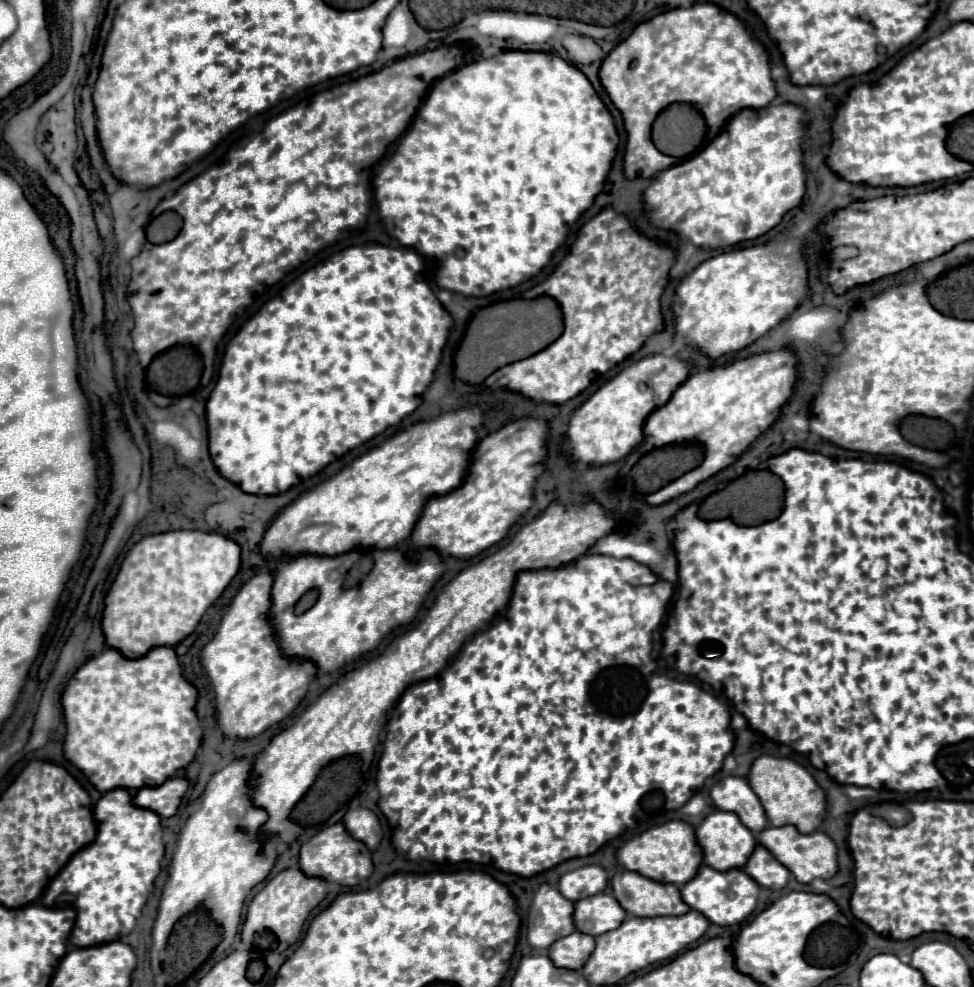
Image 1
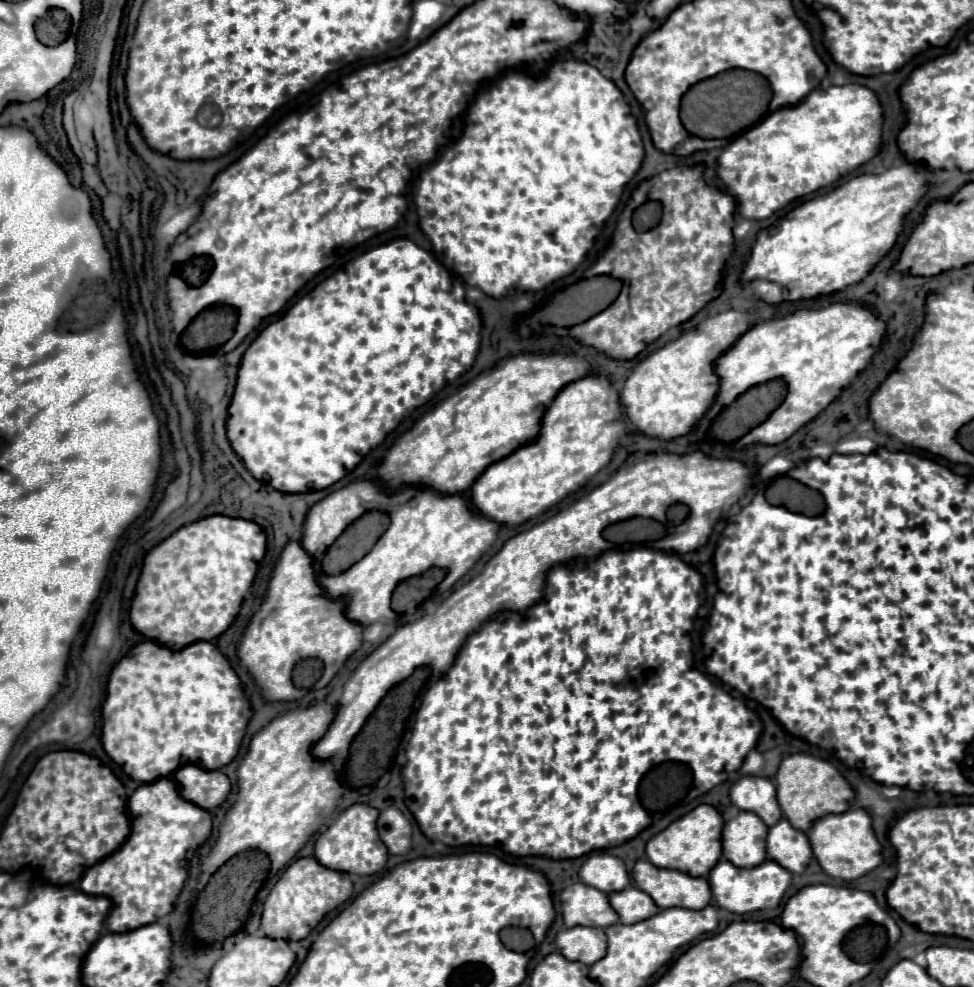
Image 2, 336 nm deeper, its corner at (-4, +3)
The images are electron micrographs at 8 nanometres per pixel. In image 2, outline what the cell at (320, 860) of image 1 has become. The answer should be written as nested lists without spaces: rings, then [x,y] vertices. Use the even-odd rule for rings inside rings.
[[[357,803],[345,809],[335,819],[335,823],[325,833],[319,835],[315,843],[315,859],[329,869],[355,875],[373,875],[381,871],[387,863],[387,849],[377,833],[377,817],[379,809],[365,803]]]

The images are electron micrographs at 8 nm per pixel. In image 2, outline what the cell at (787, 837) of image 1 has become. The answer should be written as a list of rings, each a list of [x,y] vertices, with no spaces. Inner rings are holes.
[[[849,809],[839,815],[825,815],[809,829],[813,853],[823,871],[835,879],[857,879],[883,863],[883,847],[875,837],[871,815],[865,809]]]

